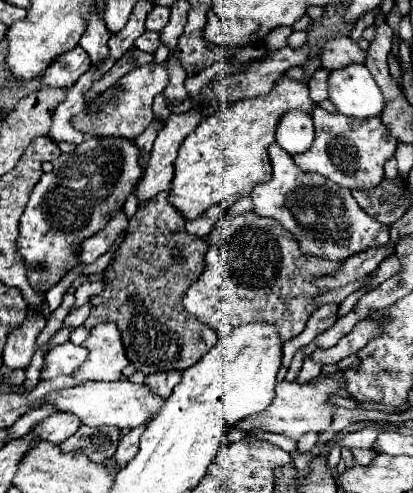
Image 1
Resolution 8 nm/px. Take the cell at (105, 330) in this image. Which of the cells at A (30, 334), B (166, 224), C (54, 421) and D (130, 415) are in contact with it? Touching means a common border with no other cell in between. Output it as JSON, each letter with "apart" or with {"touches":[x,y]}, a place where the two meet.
{"A":"apart","B":{"touches":[120,336]},"C":"apart","D":{"touches":[100,380]}}

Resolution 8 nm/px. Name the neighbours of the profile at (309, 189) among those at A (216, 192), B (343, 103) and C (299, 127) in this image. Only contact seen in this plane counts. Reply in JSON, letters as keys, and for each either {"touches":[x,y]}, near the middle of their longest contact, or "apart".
{"A":{"touches":[271,167]},"B":"apart","C":{"touches":[284,149]}}

